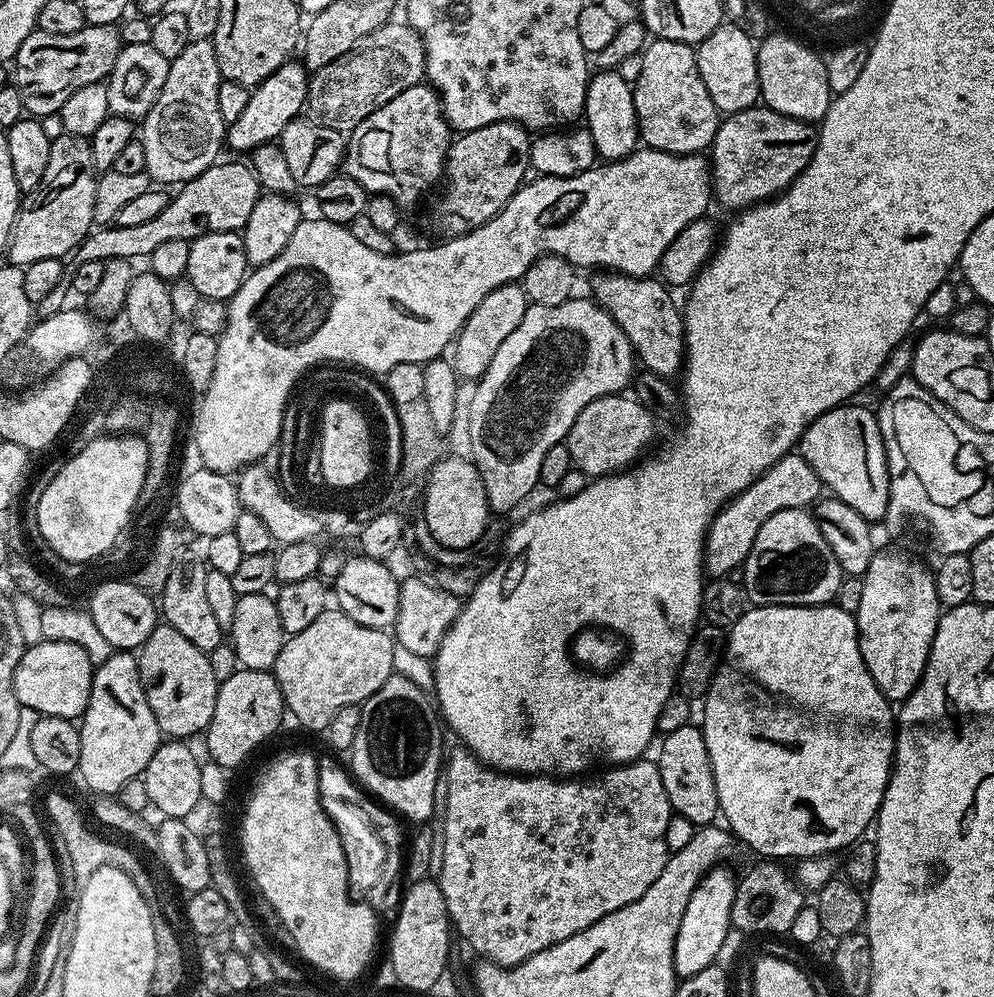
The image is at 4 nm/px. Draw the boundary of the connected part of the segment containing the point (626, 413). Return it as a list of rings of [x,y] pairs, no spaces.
[[[628,394],[603,396],[590,402],[590,406],[586,406],[586,410],[582,410],[578,418],[574,418],[574,426],[570,426],[566,437],[573,465],[582,469],[590,478],[625,471],[653,447],[652,439],[656,436],[655,419],[657,417],[645,404]]]

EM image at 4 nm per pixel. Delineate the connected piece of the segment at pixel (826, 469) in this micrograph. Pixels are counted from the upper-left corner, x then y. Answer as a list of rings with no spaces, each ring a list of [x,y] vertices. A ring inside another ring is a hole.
[[[856,402],[841,404],[822,414],[802,434],[799,455],[810,462],[823,487],[846,506],[854,506],[869,522],[884,520],[888,514],[888,459],[880,422],[875,411],[859,408]]]

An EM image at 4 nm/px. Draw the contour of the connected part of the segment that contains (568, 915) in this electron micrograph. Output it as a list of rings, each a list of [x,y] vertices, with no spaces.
[[[459,750],[447,757],[446,775],[448,777],[448,796],[446,797],[446,814],[442,818],[442,827],[446,834],[446,851],[442,854],[442,870],[438,873],[438,883],[442,894],[446,898],[446,906],[448,907],[448,918],[453,929],[460,931],[460,936],[480,955],[480,958],[494,962],[500,968],[513,968],[522,962],[526,962],[526,958],[530,958],[534,954],[538,954],[542,950],[546,950],[550,946],[554,946],[558,942],[562,942],[566,938],[570,938],[574,934],[578,934],[582,930],[586,930],[586,926],[594,926],[594,922],[598,922],[606,914],[614,914],[614,910],[622,910],[622,906],[626,906],[630,902],[634,902],[638,898],[642,898],[642,894],[646,894],[646,890],[650,890],[650,886],[654,886],[654,882],[662,874],[662,870],[666,866],[670,855],[666,846],[666,826],[670,822],[670,818],[674,814],[670,802],[666,798],[666,786],[662,786],[662,774],[660,773],[659,763],[655,759],[641,758],[633,760],[631,764],[617,764],[609,767],[609,772],[604,772],[601,776],[596,776],[593,780],[584,780],[588,778],[557,778],[552,774],[513,774],[511,772],[497,772],[496,769],[483,764],[478,757],[470,751]]]

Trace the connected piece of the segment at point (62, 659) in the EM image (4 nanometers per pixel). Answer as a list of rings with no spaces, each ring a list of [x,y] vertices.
[[[42,639],[37,644],[27,645],[14,674],[14,690],[21,708],[32,708],[42,716],[57,716],[75,721],[83,717],[88,708],[88,699],[92,693],[92,674],[94,665],[82,646],[74,646],[74,642],[58,642]]]

